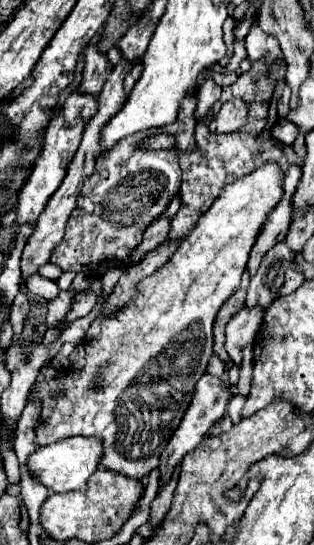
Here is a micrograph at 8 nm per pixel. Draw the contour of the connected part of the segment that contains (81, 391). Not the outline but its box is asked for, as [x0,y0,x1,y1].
[34,165,282,479]

